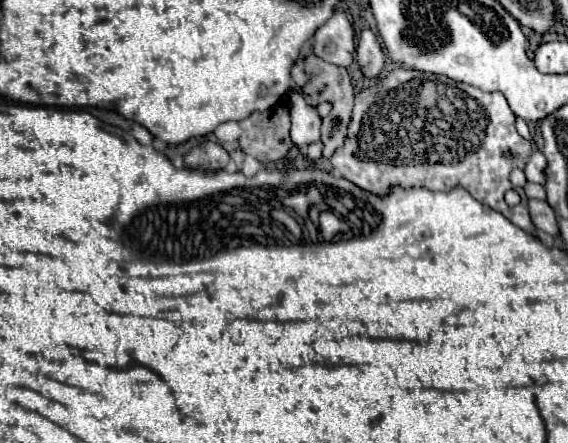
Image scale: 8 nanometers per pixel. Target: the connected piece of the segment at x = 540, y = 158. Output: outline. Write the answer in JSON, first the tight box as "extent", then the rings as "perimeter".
{"extent":[524,150,546,184],"perimeter":[[[534,150],[524,166],[524,172],[526,172],[526,178],[528,182],[538,182],[538,184],[544,184],[544,168],[546,168],[546,158],[540,150]]]}

